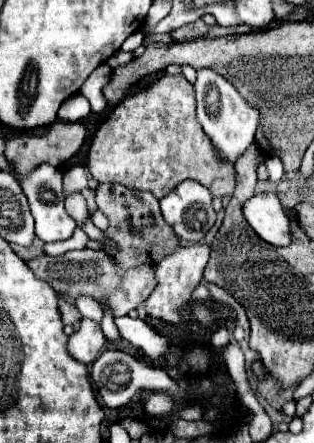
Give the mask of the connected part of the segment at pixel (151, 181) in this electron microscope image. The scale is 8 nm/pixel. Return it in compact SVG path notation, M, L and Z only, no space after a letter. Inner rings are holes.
M162 75L148 89L138 91L124 99L118 107L112 109L106 123L96 131L90 153L88 153L88 171L98 183L120 183L130 189L150 191L156 199L168 195L178 181L198 181L210 189L214 197L232 195L236 187L236 171L234 165L222 163L210 143L200 123L196 121L196 97L194 87L182 75Z

